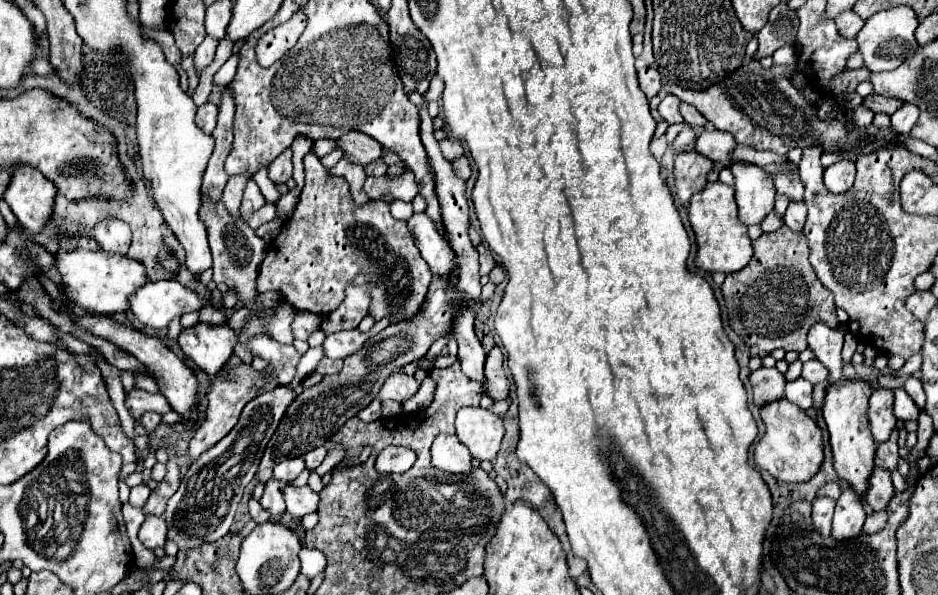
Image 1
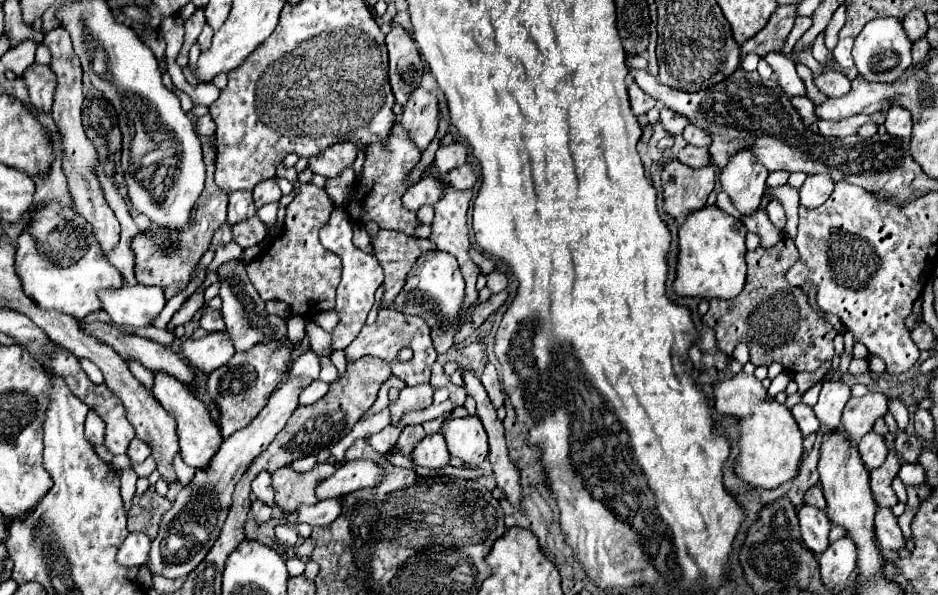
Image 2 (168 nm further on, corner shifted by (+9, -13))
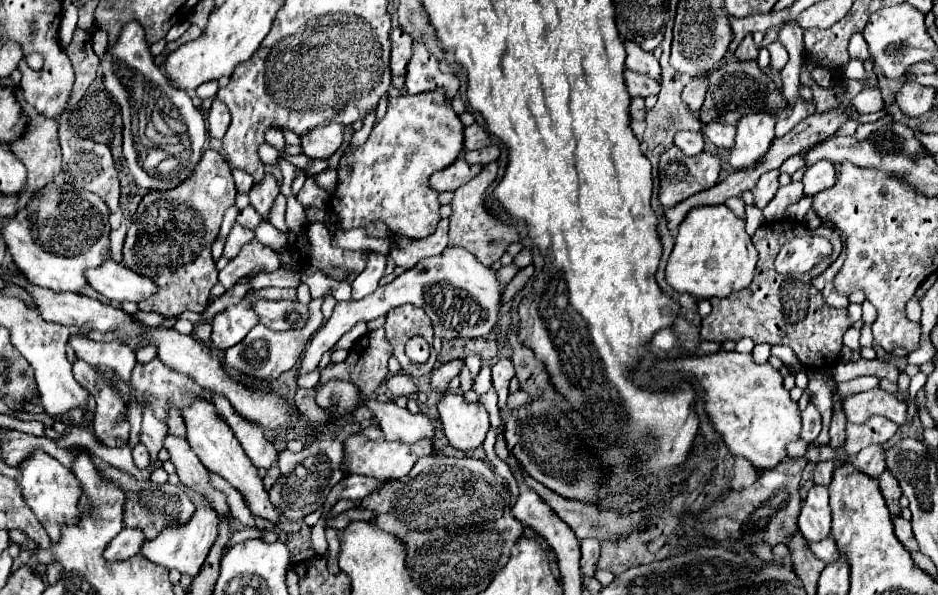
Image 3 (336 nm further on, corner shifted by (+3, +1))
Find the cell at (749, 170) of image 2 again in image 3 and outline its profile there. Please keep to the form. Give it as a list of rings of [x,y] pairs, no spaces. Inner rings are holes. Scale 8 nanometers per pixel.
[[[754,113],[738,121],[734,147],[722,149],[722,153],[728,153],[728,165],[734,171],[748,169],[768,153],[772,141],[774,141],[774,117],[768,113]]]

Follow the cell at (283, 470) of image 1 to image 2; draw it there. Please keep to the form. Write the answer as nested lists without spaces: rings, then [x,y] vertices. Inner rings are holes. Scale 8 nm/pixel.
[[[316,463],[316,467],[308,473],[296,473],[290,465],[280,467],[274,471],[272,479],[274,479],[274,503],[276,507],[280,507],[280,511],[284,515],[292,515],[294,511],[298,511],[298,507],[302,503],[306,505],[316,505],[316,487],[320,481],[328,479],[332,473],[336,471],[336,467],[332,463]]]

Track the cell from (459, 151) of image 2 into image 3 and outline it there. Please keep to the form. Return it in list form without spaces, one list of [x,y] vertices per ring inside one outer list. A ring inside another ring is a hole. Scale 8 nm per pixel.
[[[474,123],[464,129],[464,151],[482,149],[486,145],[490,145],[490,135],[480,125]]]

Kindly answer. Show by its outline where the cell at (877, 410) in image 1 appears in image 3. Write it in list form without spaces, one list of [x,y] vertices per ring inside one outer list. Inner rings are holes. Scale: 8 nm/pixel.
[[[880,443],[876,445],[870,445],[870,447],[864,447],[856,459],[854,459],[854,465],[868,473],[870,477],[878,477],[884,469],[886,469],[886,455],[884,455],[884,447]]]

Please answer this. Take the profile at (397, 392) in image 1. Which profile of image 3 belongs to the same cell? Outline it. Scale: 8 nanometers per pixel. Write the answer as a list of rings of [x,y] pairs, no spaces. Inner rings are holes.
[[[454,359],[454,361],[444,363],[438,369],[434,369],[432,375],[430,375],[430,387],[432,387],[432,391],[438,393],[438,395],[446,393],[450,379],[460,373],[460,367],[462,367],[462,359]]]

